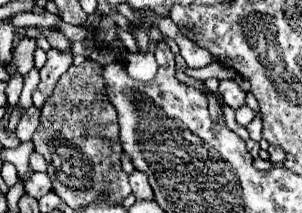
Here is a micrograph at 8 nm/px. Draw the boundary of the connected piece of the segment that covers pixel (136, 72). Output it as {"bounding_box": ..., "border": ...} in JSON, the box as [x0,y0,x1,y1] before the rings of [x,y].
{"bounding_box":[126,52,156,82],"border":[[[136,52],[126,56],[128,62],[128,75],[134,80],[150,82],[156,75],[156,60],[152,52]]]}

